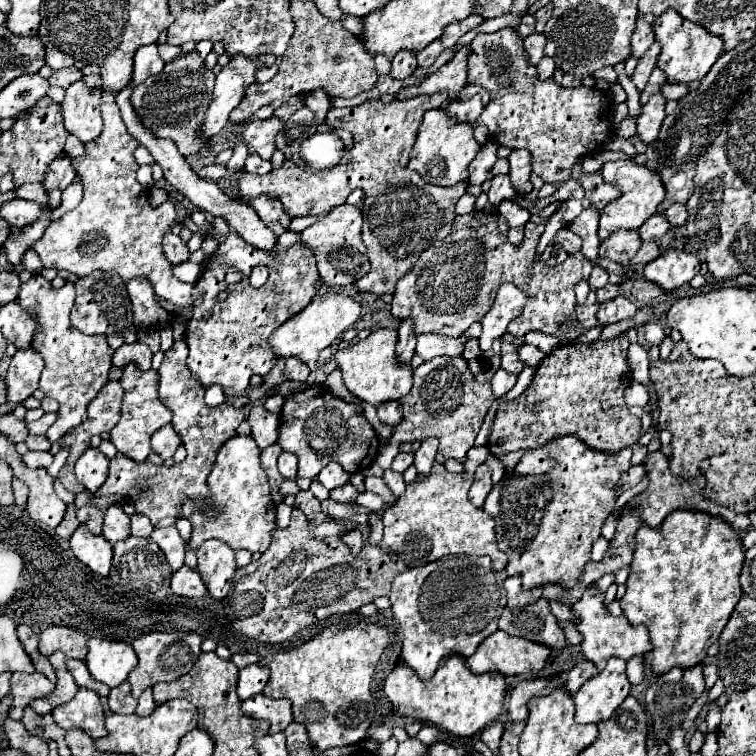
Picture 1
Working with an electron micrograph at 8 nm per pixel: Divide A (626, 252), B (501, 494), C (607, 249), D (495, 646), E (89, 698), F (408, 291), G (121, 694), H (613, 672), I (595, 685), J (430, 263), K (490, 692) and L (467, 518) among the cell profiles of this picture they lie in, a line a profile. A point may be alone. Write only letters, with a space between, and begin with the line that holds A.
A C
B
D
E
F J
G
H I
K
L

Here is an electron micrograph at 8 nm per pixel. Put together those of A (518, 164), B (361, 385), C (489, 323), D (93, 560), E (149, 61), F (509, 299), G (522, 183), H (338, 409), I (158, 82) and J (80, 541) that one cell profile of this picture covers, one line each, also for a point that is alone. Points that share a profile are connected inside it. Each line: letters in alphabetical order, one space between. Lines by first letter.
A G
B
C F
D J
E
H
I

